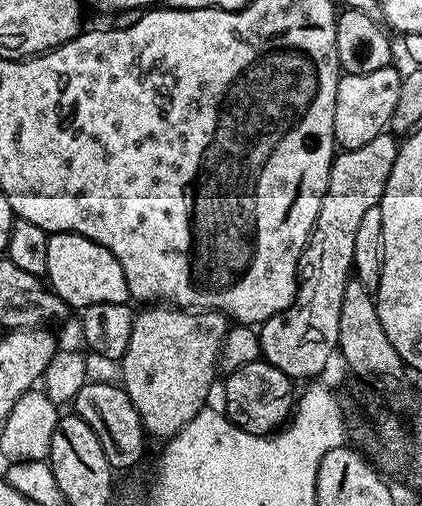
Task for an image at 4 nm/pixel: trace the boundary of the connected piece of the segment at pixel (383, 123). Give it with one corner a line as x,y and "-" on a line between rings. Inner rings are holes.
390,66
383,70
371,70
371,74
345,74
338,79
335,90
335,126
333,138
341,150
367,146
371,138
382,135
388,129
389,119
399,98
402,73

